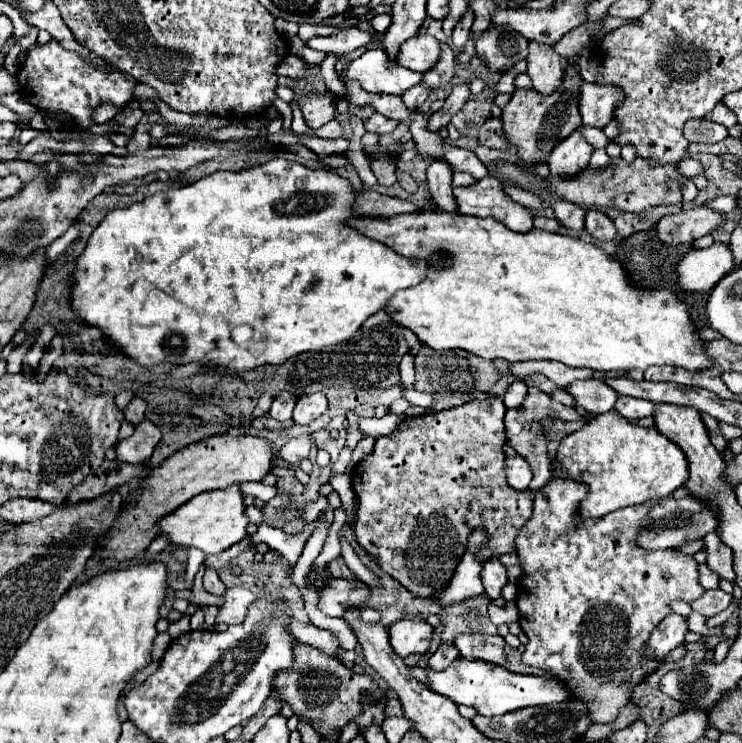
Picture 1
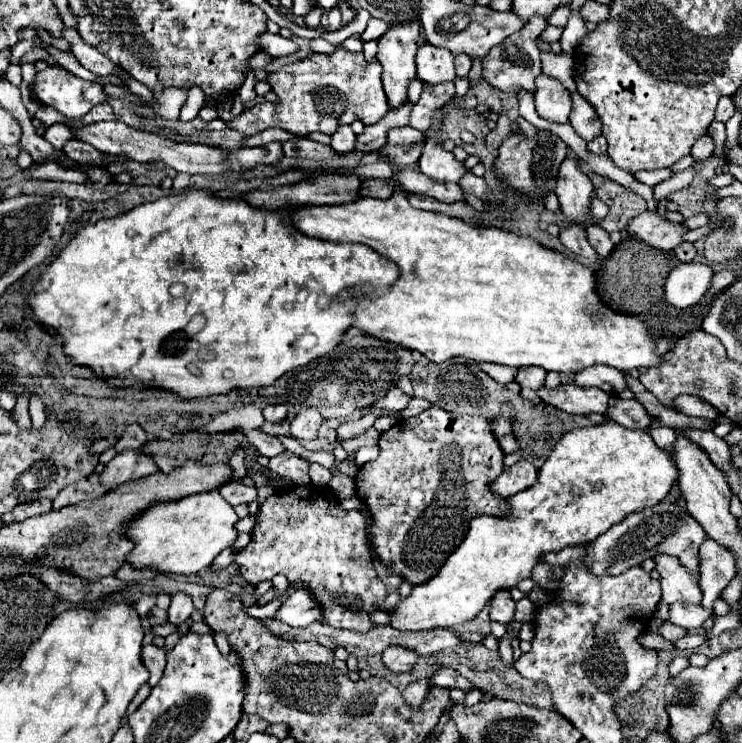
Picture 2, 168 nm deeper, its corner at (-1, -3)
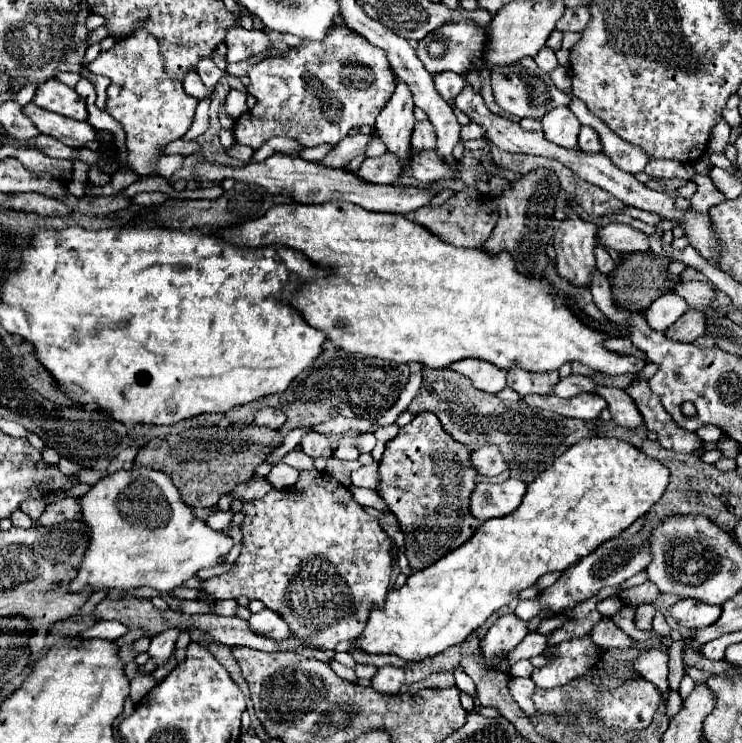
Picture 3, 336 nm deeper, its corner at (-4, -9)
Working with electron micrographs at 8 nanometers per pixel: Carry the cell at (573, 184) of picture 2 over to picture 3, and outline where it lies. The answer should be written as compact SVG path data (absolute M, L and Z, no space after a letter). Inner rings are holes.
M566 203L570 219L562 221L554 235L556 249L556 271L560 277L570 281L574 287L590 287L590 275L596 267L596 225L582 221L574 211L572 203Z

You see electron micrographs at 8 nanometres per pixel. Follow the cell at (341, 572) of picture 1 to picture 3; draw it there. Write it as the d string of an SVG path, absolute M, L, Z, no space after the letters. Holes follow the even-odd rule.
M302 471L298 483L282 491L270 491L264 499L242 505L242 551L232 569L220 577L202 581L200 589L214 599L236 599L240 595L258 599L266 609L286 619L292 635L312 649L334 649L338 641L356 639L370 615L370 607L384 605L390 571L392 539L380 523L354 501L350 489L324 471Z

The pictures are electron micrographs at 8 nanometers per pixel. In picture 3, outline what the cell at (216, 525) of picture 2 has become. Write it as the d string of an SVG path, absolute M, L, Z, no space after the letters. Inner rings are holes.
M140 467L132 471L116 471L102 477L92 489L80 497L80 521L88 527L88 549L78 567L70 591L82 593L86 587L96 591L130 591L136 587L152 587L162 593L180 587L200 569L214 567L232 549L232 539L222 531L212 531L204 521L192 515L192 509L182 501L174 483L160 471L150 467Z

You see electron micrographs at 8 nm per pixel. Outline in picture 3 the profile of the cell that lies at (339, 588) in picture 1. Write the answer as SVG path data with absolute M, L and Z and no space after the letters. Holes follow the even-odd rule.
M262 609L260 613L252 615L248 619L248 627L256 635L270 637L270 639L276 639L276 641L282 641L282 639L288 639L290 637L288 623L278 613L274 613L270 609Z

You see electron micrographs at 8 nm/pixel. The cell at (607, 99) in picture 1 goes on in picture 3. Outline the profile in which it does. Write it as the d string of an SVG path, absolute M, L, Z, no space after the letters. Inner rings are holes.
M582 127L578 135L578 145L584 153L598 153L602 149L598 133L592 127Z

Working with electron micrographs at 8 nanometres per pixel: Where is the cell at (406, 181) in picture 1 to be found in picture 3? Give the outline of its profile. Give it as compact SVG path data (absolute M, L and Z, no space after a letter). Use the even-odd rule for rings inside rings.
M464 187L462 191L452 195L444 205L440 205L440 207L422 207L422 209L410 213L408 217L414 223L430 229L430 233L434 233L438 239L442 239L450 245L480 249L482 243L486 243L486 239L492 235L492 229L498 221L498 215L500 215L500 211L498 211L496 199L492 199L488 195L482 195L478 189Z

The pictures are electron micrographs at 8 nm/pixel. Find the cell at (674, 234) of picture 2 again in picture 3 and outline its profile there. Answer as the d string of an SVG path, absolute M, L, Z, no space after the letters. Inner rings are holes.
M610 223L596 231L596 239L602 247L614 249L622 255L626 253L644 253L650 251L648 235L622 223Z

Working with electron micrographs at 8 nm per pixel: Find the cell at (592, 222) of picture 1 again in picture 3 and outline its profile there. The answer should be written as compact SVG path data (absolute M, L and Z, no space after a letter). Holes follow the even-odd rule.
M598 245L598 247L594 249L594 253L596 253L596 269L598 269L602 275L610 275L612 269L614 269L614 261L612 261L612 257L608 255L608 251Z

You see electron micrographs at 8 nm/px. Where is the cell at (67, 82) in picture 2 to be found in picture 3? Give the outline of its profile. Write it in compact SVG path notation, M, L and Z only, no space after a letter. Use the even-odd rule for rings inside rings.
M48 79L36 89L36 95L32 99L38 107L54 111L58 115L76 119L76 121L86 121L88 111L84 99L68 85L60 83L58 79Z

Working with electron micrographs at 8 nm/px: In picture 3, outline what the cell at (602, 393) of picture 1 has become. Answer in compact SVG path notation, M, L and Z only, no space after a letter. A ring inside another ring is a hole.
M582 393L570 399L560 399L554 395L528 395L522 397L522 401L538 409L548 409L564 417L578 417L578 419L596 419L600 411L606 407L606 401L596 393Z

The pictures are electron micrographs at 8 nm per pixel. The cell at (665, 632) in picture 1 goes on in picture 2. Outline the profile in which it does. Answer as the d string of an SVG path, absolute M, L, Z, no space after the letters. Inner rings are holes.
M673 603L669 607L669 623L679 625L683 629L697 629L701 627L707 619L711 617L711 613L707 609L703 609L701 605L687 605L687 603Z

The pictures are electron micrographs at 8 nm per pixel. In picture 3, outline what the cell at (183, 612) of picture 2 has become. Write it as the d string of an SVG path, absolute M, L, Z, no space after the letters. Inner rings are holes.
M168 629L168 631L164 631L152 639L152 643L148 647L148 655L150 655L150 659L154 659L156 667L162 667L172 657L176 637L178 637L178 631Z

